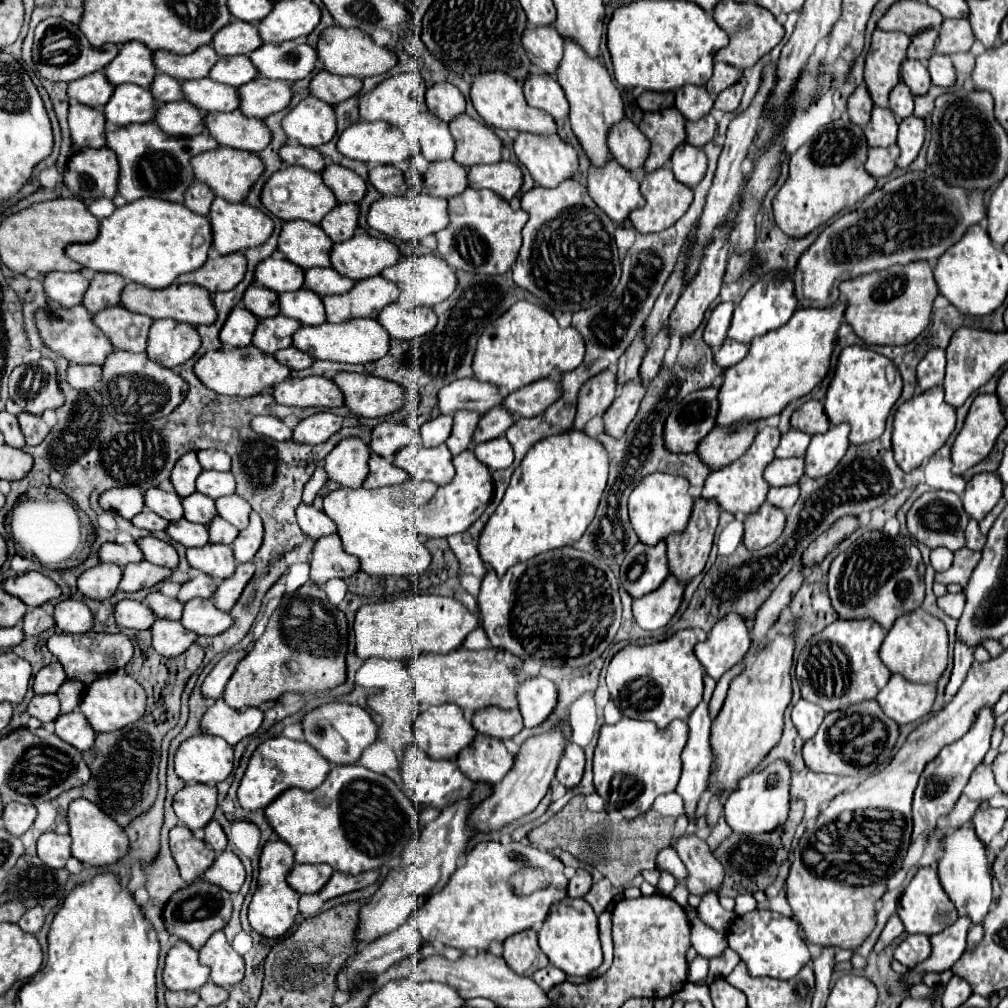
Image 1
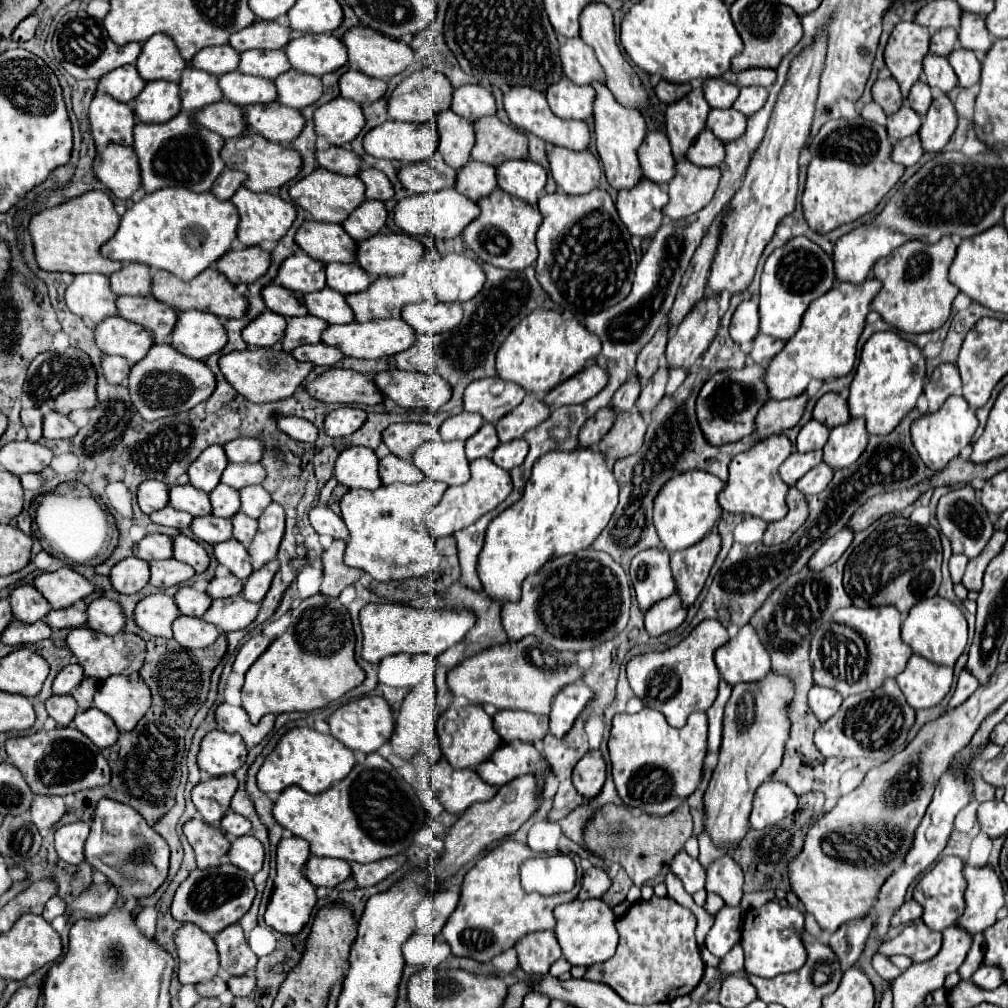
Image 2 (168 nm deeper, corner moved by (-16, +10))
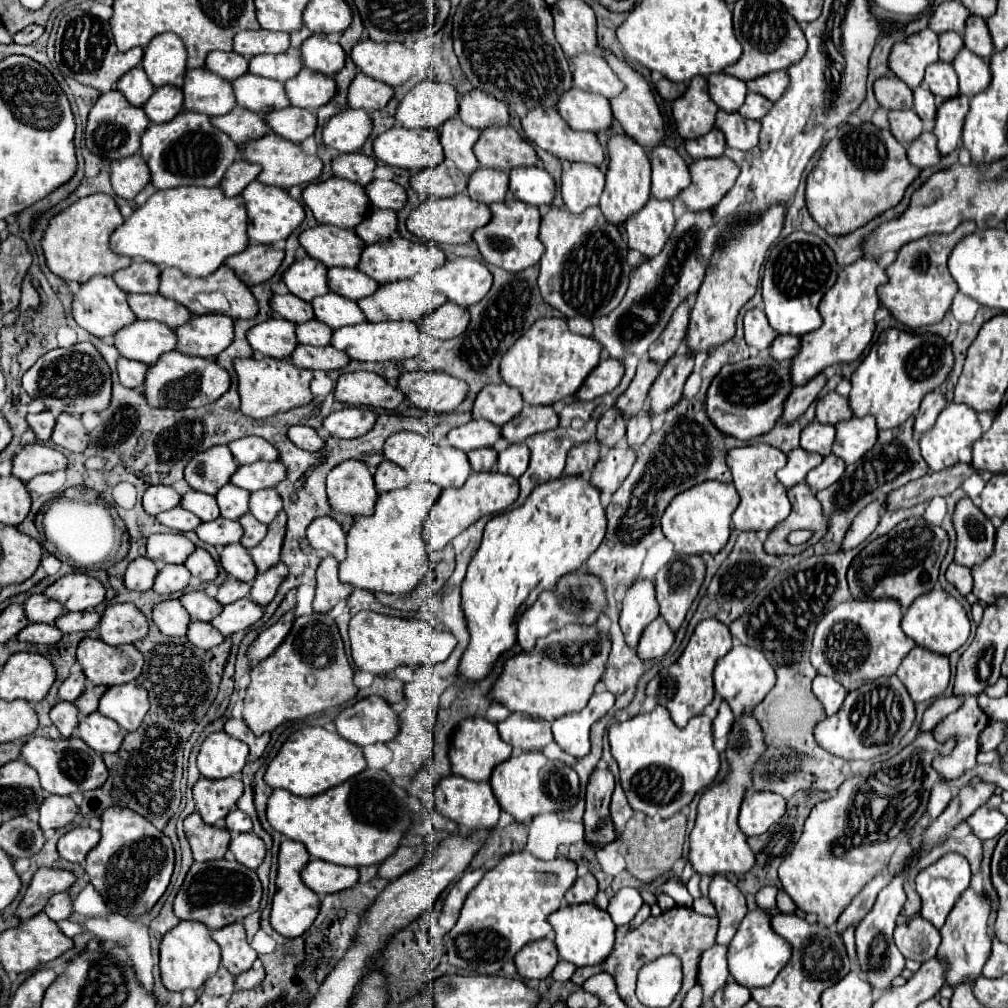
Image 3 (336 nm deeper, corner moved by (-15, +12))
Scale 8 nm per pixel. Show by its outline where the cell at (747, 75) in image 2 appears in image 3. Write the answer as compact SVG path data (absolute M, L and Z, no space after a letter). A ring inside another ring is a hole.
M779 70L779 72L763 74L763 76L759 76L757 80L747 80L745 84L747 84L747 88L749 88L751 92L763 94L763 96L769 98L771 102L775 102L775 100L779 100L781 92L787 88L789 76L787 76L785 70Z

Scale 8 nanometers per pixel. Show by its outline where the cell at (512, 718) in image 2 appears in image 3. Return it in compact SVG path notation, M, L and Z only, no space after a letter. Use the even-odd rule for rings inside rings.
M513 712L507 720L497 724L501 738L513 746L515 752L527 750L543 750L549 742L553 742L551 722L541 718L531 718L523 712Z

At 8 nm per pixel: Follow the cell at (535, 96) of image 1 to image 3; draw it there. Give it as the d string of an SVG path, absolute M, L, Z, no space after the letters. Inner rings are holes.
M571 88L559 98L557 112L573 130L601 132L609 130L613 122L609 100L579 88Z

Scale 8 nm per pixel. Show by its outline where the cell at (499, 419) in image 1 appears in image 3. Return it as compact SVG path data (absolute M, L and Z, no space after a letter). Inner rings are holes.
M525 404L523 410L511 418L507 424L501 426L501 434L507 442L517 444L523 442L527 436L553 430L559 424L559 418L551 406L529 406Z

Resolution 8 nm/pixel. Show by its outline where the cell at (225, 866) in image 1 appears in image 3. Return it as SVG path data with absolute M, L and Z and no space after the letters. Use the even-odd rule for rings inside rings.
M245 832L245 834L237 834L231 840L229 850L233 852L235 860L251 870L259 868L263 858L265 858L265 842L253 834L253 832Z

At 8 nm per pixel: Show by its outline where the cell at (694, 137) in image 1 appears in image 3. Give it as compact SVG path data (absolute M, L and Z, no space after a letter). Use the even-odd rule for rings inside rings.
M719 110L715 126L725 134L725 142L729 148L749 150L759 140L759 122L747 120L737 112Z

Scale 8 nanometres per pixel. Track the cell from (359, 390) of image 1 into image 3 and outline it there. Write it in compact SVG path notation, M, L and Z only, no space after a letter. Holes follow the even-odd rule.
M403 372L397 388L419 408L453 412L467 394L467 384L445 372Z

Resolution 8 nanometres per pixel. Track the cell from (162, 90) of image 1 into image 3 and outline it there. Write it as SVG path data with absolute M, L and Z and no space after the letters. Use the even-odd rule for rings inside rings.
M195 68L185 72L183 82L185 110L193 110L207 116L227 114L235 106L231 84L207 68Z

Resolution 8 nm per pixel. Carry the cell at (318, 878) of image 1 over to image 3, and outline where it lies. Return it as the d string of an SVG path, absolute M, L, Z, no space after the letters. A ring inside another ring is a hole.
M309 860L307 866L301 872L303 882L317 894L333 894L341 892L345 888L351 888L357 884L359 872L351 866L339 866L339 864L327 864L325 860Z

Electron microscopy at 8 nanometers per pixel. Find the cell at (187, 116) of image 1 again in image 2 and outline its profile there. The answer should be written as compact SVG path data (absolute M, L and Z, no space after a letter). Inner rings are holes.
M222 100L222 102L216 102L212 106L206 106L198 112L192 114L192 118L206 126L208 130L220 134L222 138L236 138L236 136L242 136L246 132L246 122L244 122L244 112L240 106L228 102L228 100Z

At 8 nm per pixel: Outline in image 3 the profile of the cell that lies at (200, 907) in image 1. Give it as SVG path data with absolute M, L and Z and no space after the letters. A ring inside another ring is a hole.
M213 860L213 862L193 862L189 868L181 890L173 900L173 912L179 920L197 920L209 930L219 930L231 922L239 922L259 908L261 902L261 882L255 870L245 868L239 862Z

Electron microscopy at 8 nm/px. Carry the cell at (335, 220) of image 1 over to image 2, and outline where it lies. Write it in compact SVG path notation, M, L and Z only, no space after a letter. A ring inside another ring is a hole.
M364 200L342 226L356 242L362 242L362 238L370 238L378 234L386 224L386 218L388 218L388 210L384 202Z

